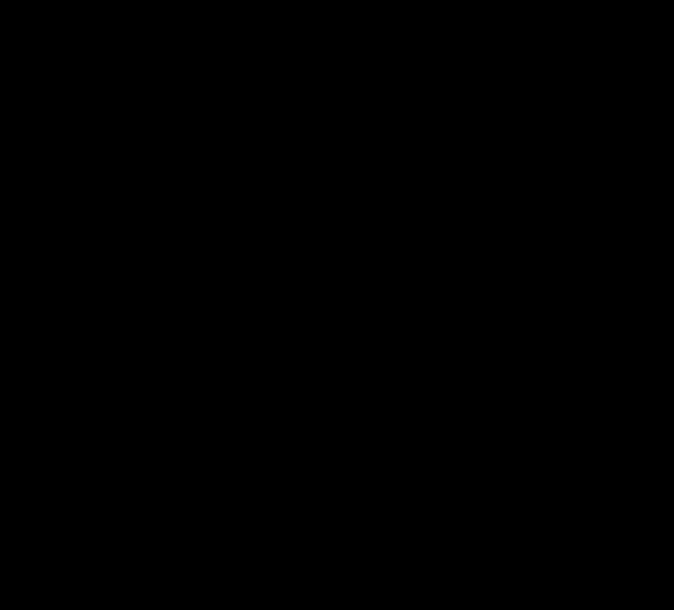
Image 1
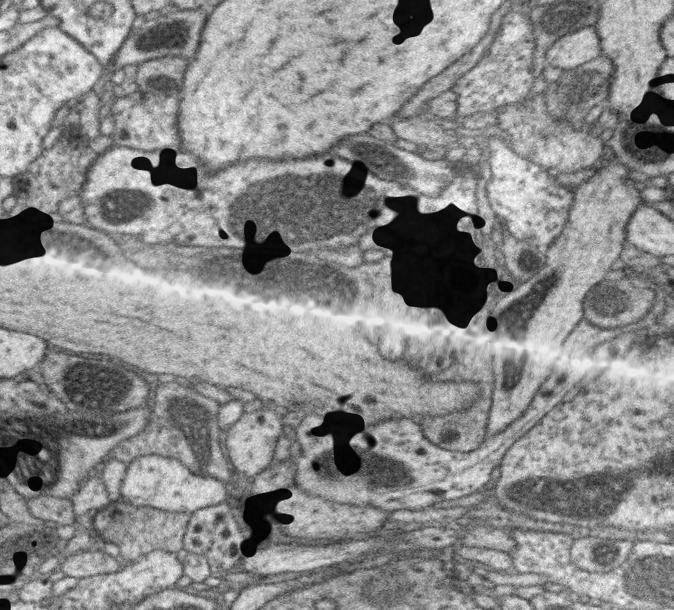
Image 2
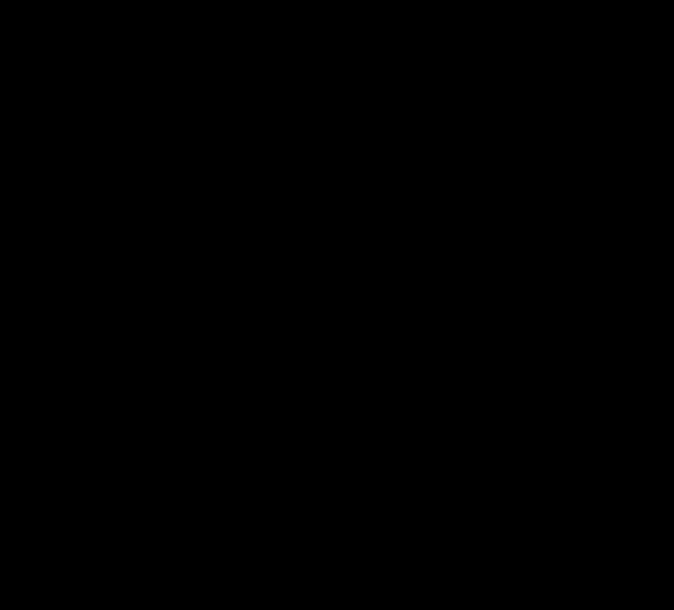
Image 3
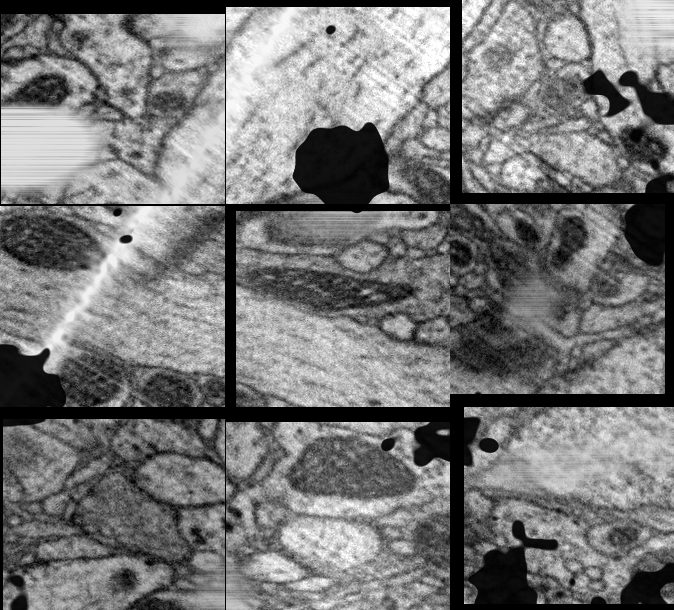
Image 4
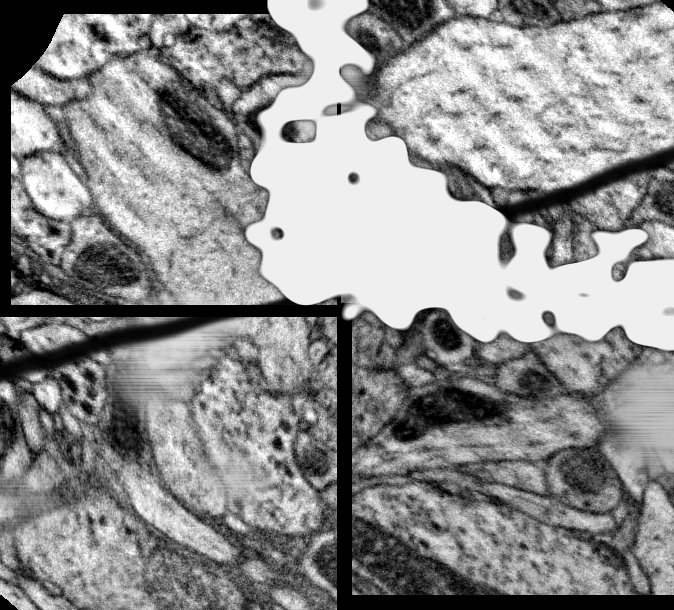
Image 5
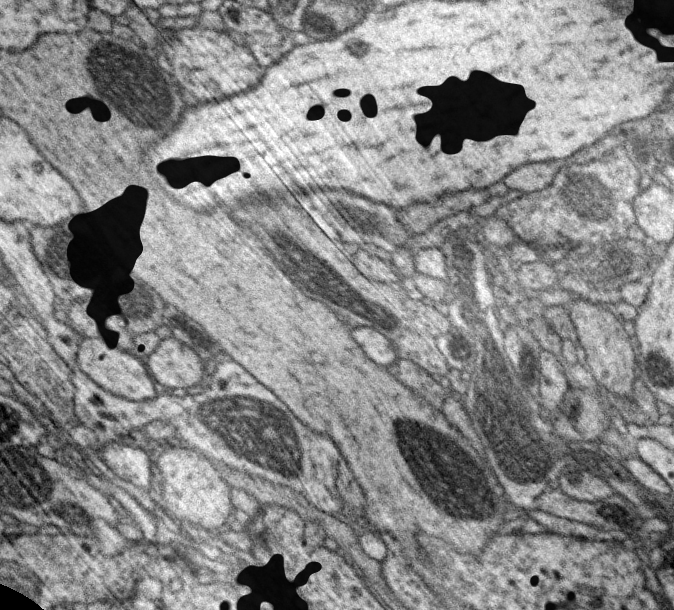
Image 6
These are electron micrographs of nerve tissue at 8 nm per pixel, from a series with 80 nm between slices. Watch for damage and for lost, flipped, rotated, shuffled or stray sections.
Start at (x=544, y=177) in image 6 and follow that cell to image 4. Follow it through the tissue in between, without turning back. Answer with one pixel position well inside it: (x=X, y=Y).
(x=441, y=91)

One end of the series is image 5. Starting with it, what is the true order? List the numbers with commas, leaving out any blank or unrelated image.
5, 2, 4, 6

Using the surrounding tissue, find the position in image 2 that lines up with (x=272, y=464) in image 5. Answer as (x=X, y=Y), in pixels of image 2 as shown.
(x=409, y=459)

